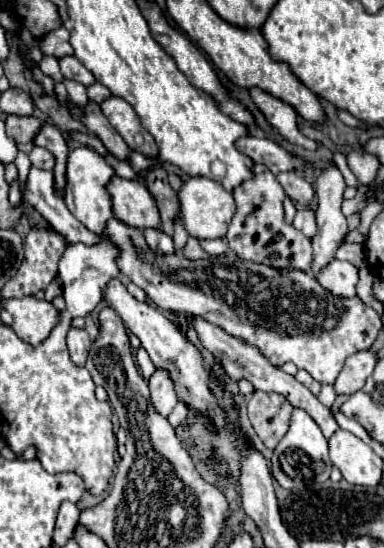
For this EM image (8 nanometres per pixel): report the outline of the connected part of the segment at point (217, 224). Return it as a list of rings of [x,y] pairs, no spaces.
[[[190,177],[184,181],[180,193],[180,209],[182,209],[182,221],[186,231],[196,239],[222,239],[226,237],[228,225],[236,213],[236,203],[230,191],[226,191],[220,183],[208,179],[208,177]]]

